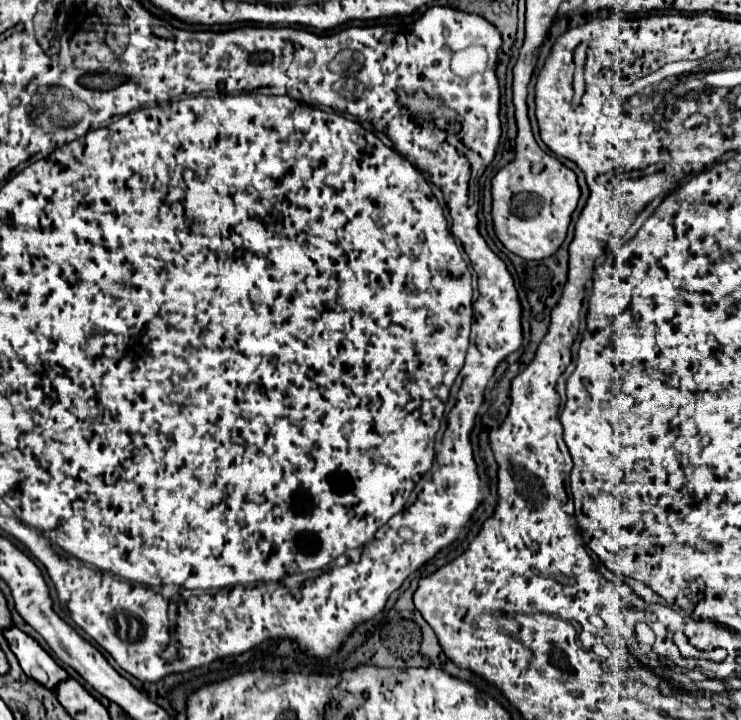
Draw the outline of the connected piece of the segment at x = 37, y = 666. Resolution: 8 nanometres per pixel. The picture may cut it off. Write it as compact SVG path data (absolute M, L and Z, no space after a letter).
M16 626L2 630L2 634L4 634L10 650L18 658L20 668L26 672L26 676L38 680L40 684L44 682L44 686L48 686L50 690L54 690L58 682L68 678L66 670L60 668L56 664L56 660L34 638L30 638L22 630L18 630Z

